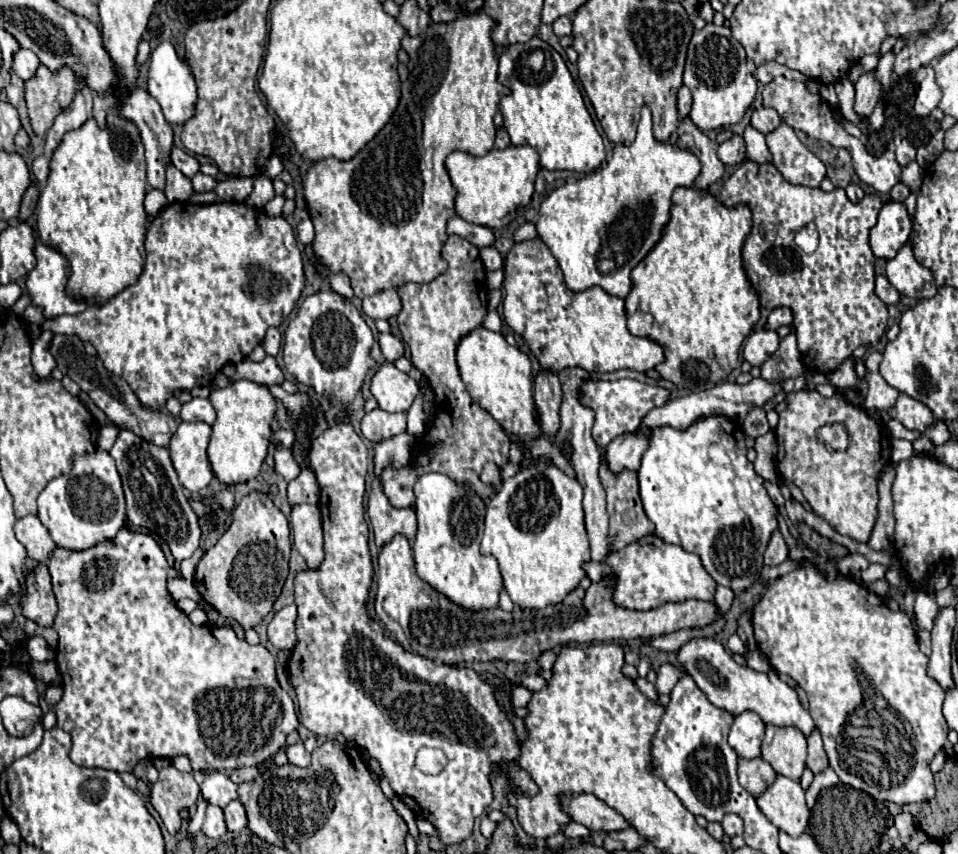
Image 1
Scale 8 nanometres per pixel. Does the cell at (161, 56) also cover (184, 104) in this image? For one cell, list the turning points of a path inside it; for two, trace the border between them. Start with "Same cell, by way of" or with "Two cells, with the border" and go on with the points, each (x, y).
Same cell, by way of (179, 76)

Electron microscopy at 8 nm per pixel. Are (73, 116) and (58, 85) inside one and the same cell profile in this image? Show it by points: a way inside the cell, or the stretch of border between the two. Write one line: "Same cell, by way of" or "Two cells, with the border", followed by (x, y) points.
Two cells, with the border (44, 139), (46, 133), (52, 128), (56, 117), (72, 104), (75, 94), (79, 90), (84, 91)

